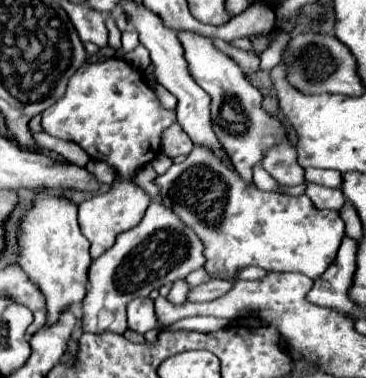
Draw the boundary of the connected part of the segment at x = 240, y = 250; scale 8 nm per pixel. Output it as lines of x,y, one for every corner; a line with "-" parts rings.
195,144
191,154
183,164
173,164
163,176
159,176
157,186
161,188
163,202
173,208
189,224
197,236
205,244
205,270
213,272
217,278
233,280
235,268
243,266
259,266
265,270
283,270
283,272
301,272
311,280
317,280
329,264
333,264
341,240
345,236
345,222
339,216
339,210
319,210
313,202
301,196
283,196
273,192
261,192
247,184
239,172
223,162
223,158
207,148

